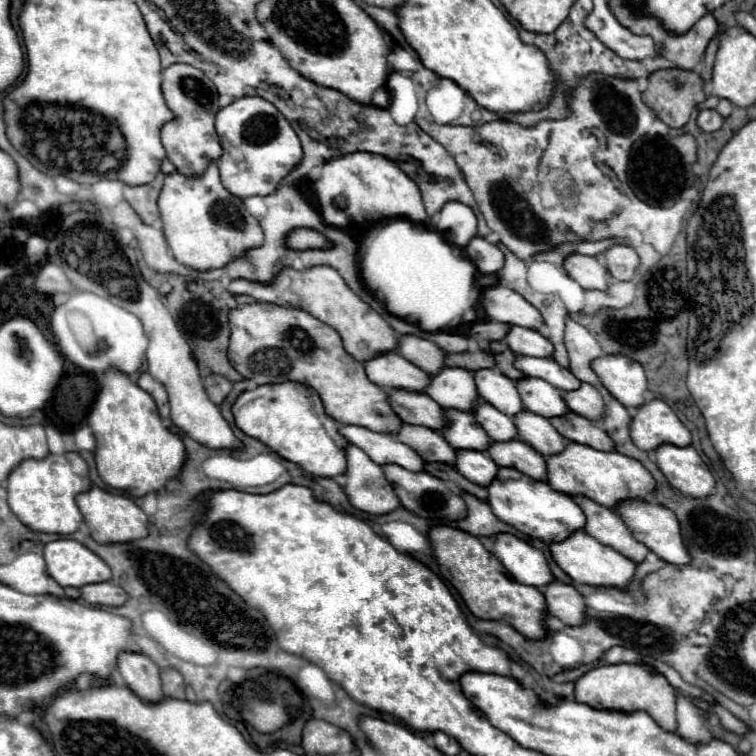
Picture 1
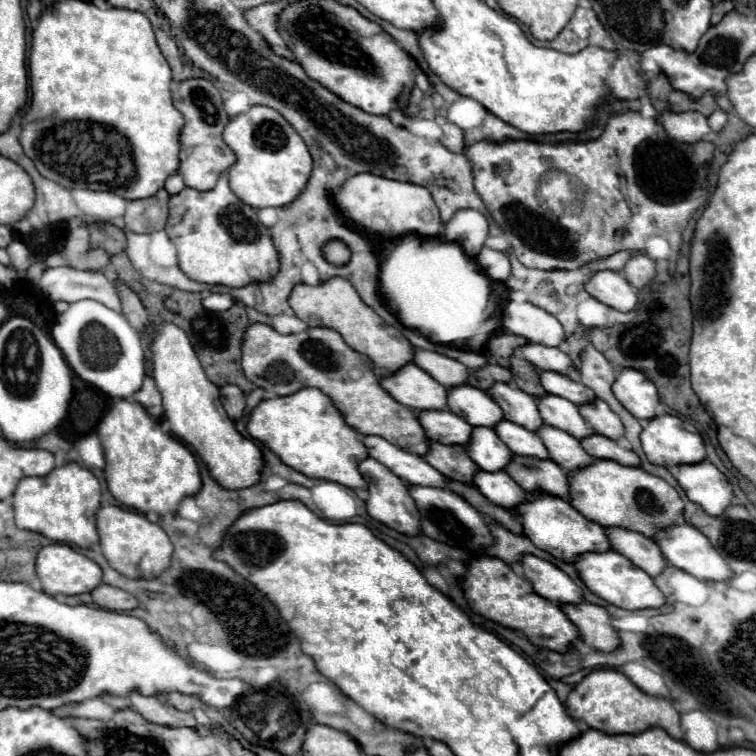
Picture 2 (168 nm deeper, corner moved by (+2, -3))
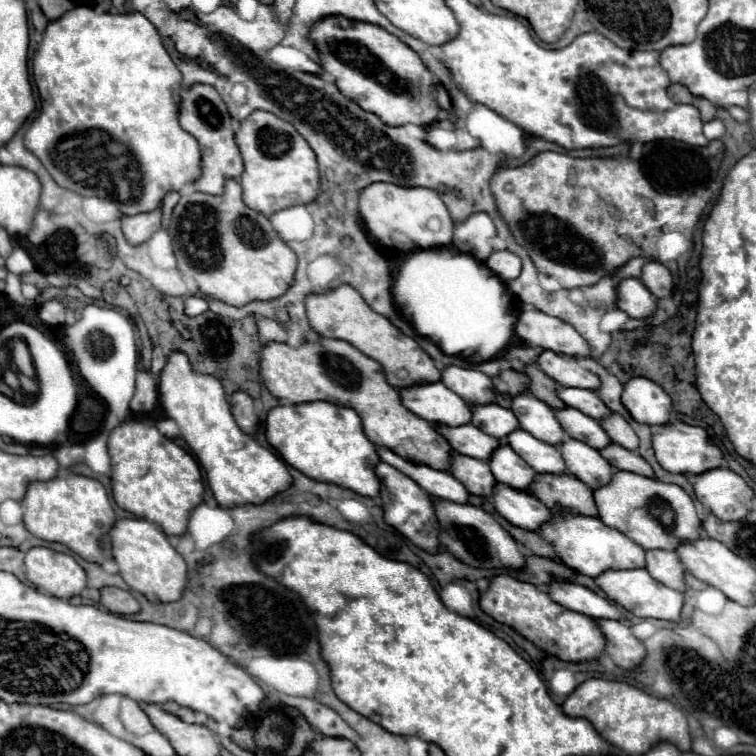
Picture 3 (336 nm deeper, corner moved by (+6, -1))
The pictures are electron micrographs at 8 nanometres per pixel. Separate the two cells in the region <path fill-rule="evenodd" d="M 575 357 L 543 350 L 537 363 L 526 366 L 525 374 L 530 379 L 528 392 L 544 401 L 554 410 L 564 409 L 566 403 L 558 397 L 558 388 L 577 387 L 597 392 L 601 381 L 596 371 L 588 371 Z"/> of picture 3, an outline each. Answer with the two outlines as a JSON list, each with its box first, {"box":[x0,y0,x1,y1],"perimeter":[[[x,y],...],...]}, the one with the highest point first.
[{"box":[537,350,601,392],"perimeter":[[[543,350],[537,358],[538,367],[544,371],[553,381],[557,381],[561,387],[577,387],[597,392],[601,381],[596,371],[588,371],[575,357]]]},{"box":[525,363,566,410],"perimeter":[[[537,363],[526,366],[525,374],[530,379],[529,393],[532,393],[540,401],[544,401],[546,405],[554,410],[566,407],[566,403],[558,397],[558,388],[561,385],[548,377],[544,371],[541,371]]]}]

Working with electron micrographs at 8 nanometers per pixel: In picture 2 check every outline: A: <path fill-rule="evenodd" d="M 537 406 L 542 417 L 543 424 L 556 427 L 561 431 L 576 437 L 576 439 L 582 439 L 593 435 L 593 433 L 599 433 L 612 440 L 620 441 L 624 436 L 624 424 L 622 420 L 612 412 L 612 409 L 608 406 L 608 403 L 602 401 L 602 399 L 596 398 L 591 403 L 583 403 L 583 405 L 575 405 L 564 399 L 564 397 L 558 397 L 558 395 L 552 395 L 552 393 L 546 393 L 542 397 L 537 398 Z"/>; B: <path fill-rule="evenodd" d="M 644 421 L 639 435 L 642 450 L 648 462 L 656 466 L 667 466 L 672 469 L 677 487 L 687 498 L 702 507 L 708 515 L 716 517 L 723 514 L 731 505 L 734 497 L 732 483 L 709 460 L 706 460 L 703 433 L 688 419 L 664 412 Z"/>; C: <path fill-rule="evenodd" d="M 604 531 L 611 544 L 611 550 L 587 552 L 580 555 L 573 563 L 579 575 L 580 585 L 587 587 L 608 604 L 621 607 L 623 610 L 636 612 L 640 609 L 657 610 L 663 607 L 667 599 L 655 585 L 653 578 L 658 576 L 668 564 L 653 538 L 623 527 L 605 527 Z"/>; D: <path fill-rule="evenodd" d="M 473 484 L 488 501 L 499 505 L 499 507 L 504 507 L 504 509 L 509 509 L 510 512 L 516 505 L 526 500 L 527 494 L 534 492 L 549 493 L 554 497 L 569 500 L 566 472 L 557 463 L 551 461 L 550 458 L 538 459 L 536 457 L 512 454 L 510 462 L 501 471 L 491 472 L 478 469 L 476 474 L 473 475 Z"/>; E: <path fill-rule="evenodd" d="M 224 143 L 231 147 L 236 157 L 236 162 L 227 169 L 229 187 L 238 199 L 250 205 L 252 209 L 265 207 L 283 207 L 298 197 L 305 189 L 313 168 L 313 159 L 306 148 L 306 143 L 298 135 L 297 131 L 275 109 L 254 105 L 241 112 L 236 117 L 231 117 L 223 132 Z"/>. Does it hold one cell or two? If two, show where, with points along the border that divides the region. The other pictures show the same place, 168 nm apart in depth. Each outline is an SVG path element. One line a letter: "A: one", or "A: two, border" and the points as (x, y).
A: two, border (577, 405), (579, 415), (595, 432)
B: two, border (705, 460), (678, 464), (673, 468)
C: two, border (611, 550), (615, 550), (625, 556), (652, 578)
D: two, border (502, 470), (515, 482), (527, 493)
E: one

